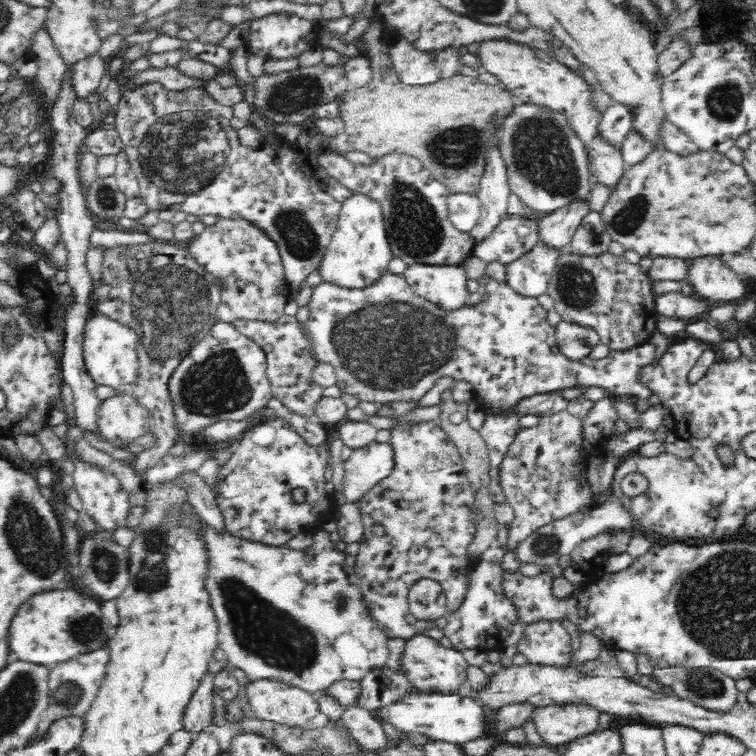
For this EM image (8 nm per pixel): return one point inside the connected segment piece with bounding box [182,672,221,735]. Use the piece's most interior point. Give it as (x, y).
(197, 717)

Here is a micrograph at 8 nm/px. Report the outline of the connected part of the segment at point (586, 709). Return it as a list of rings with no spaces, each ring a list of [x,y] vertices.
[[[584,704],[535,707],[531,720],[550,751],[600,729],[600,712]]]

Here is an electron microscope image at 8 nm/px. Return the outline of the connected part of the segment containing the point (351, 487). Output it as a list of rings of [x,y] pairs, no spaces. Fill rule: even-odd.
[[[378,440],[354,449],[352,456],[343,465],[346,471],[342,490],[346,503],[356,504],[372,486],[392,472],[394,454],[388,442]]]

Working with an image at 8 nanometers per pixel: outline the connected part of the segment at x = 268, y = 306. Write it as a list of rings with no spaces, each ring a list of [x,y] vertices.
[[[219,217],[209,220],[204,231],[195,235],[187,245],[187,251],[215,278],[221,280],[221,301],[213,319],[233,323],[235,320],[259,320],[273,323],[284,316],[284,307],[292,297],[293,291],[286,280],[284,267],[276,243],[264,234],[264,231],[244,219],[225,219]]]

